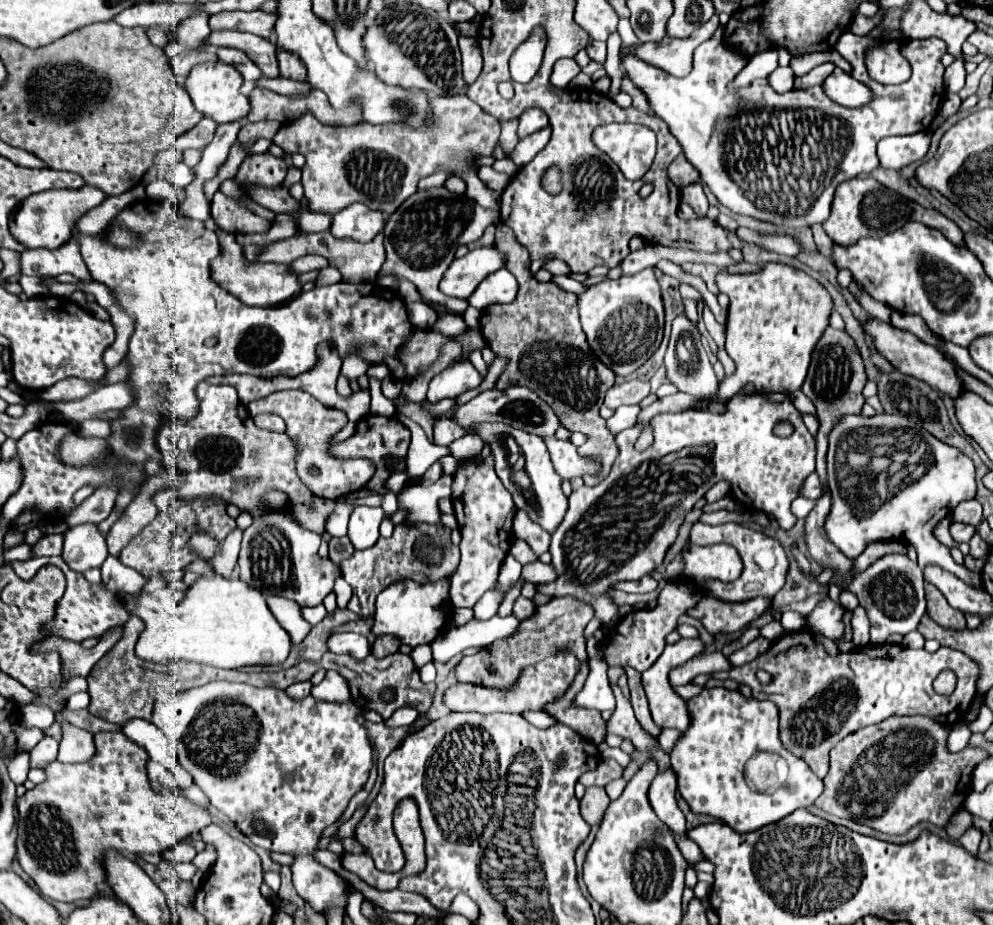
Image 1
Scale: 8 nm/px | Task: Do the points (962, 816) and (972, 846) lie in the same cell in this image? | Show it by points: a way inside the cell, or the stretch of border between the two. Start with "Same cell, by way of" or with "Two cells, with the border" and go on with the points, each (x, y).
Two cells, with the border (957, 843), (958, 840), (971, 827), (974, 826)

